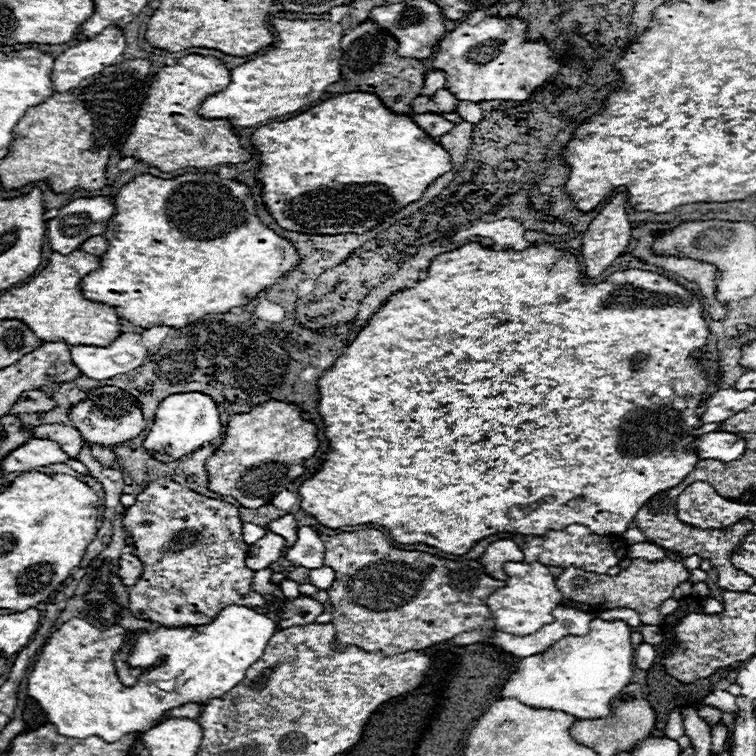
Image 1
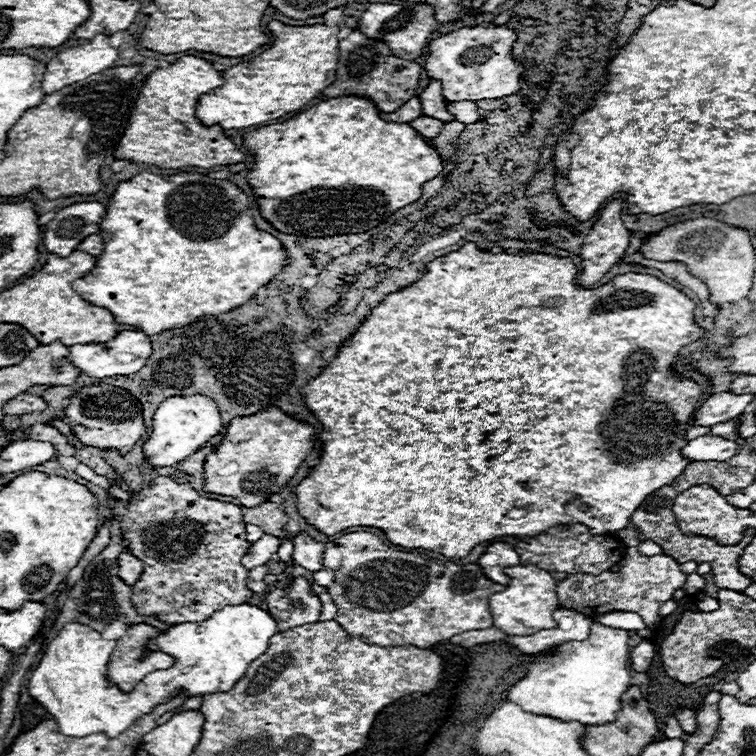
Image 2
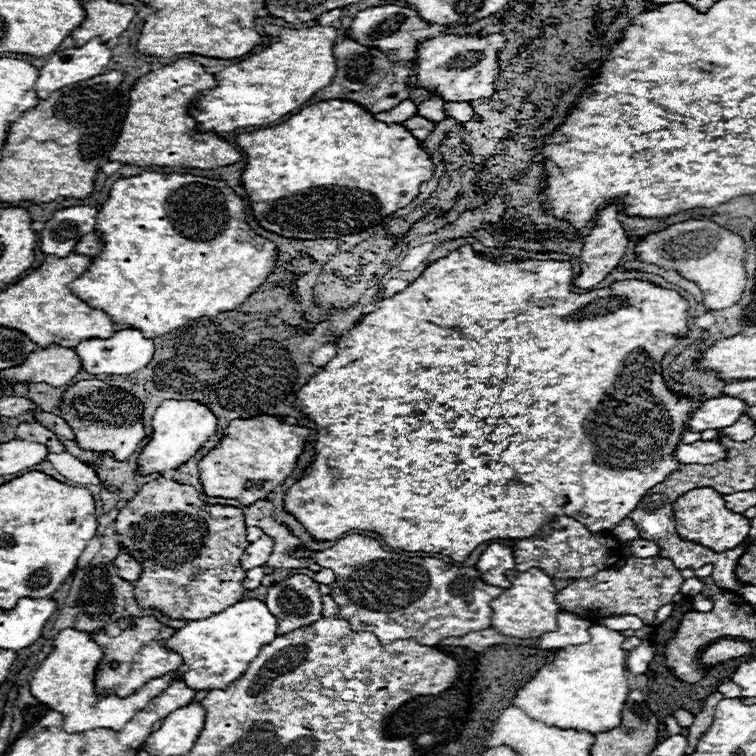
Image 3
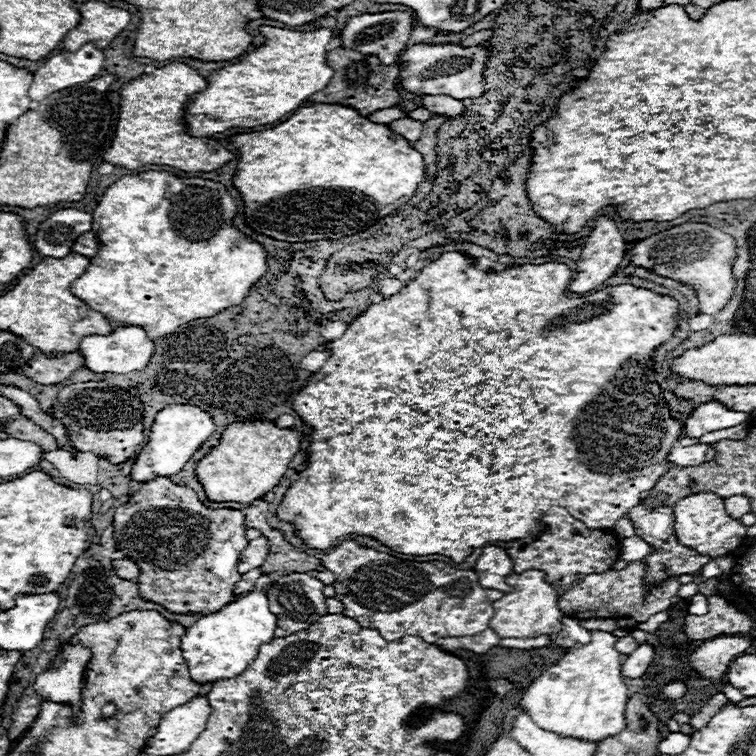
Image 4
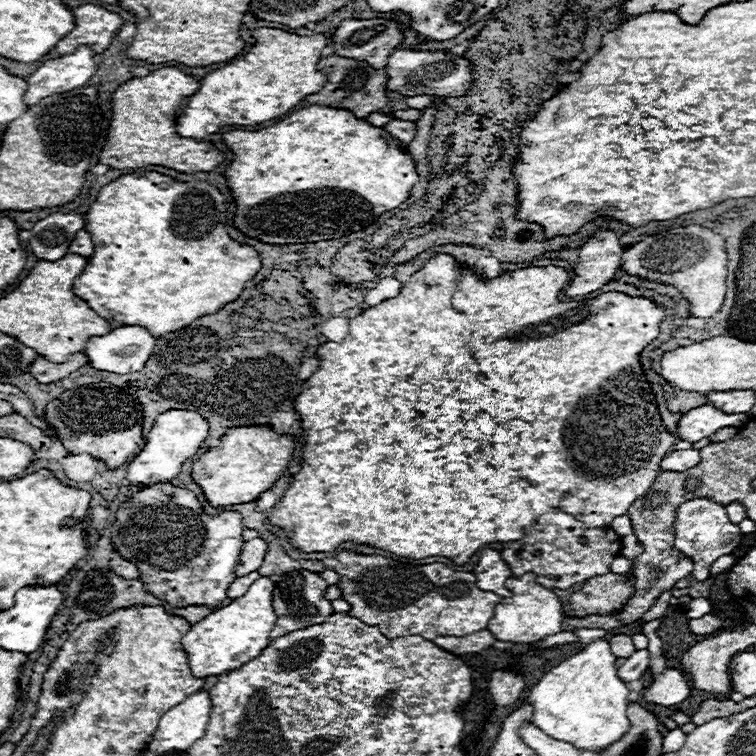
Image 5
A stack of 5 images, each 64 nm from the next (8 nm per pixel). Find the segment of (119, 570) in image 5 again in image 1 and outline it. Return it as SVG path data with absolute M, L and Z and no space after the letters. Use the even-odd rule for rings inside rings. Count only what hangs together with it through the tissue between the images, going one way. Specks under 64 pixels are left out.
M122 554L120 556L120 572L118 574L126 586L136 584L136 580L142 574L142 568L144 568L144 564L134 554Z

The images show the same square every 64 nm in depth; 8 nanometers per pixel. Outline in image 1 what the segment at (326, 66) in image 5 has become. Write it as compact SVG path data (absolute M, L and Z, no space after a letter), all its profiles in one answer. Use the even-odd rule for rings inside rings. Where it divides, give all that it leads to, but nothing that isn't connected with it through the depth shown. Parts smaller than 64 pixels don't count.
M362 22L358 26L354 26L350 30L350 34L342 36L340 40L342 46L342 72L344 76L332 84L332 88L328 88L328 92L332 94L346 94L346 92L372 92L376 96L380 96L380 100L384 104L388 104L388 108L392 108L394 112L410 112L412 110L412 102L416 96L420 96L422 86L424 86L424 74L426 74L426 66L416 60L416 58L402 58L398 56L398 42L394 40L394 36L390 36L388 32L380 30L380 26L376 22Z

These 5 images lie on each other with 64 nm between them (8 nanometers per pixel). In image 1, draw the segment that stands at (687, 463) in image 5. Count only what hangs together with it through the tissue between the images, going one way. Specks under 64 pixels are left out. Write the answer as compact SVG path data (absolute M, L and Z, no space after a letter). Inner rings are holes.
M710 432L700 436L692 448L698 450L700 460L720 460L720 462L732 462L738 460L744 454L746 440L732 432Z

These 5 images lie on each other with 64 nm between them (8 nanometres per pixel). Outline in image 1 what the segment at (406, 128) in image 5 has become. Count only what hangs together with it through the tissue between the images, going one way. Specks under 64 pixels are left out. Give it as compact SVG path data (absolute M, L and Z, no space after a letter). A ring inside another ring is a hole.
M426 112L426 114L416 114L416 124L420 124L420 128L424 128L424 132L428 132L430 136L444 136L454 128L454 122L446 120L440 114L434 112Z

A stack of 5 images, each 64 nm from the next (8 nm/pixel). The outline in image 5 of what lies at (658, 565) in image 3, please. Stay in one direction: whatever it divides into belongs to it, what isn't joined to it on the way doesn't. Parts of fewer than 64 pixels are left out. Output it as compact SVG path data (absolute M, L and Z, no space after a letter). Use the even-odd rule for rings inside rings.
M632 572L594 576L572 592L562 610L566 616L576 618L590 614L616 614L622 610L622 604L634 596L634 582L636 576ZM666 590L664 594L660 594L658 598L656 598L656 602L650 606L650 610L640 618L642 622L648 622L648 620L654 620L654 618L660 618L660 616L664 616L664 612L668 610L668 602L670 602L670 598L672 598L672 590Z

